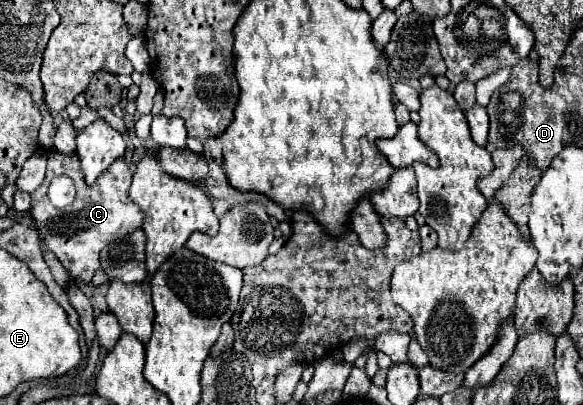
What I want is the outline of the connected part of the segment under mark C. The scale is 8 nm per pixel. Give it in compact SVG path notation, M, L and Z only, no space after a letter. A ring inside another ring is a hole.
M54 150L48 156L48 168L46 178L42 186L32 194L32 218L36 220L36 228L40 234L40 240L46 248L50 248L56 258L62 262L62 266L70 272L74 280L90 282L94 272L98 270L98 256L104 246L114 242L116 238L122 238L134 230L138 230L144 222L142 210L128 198L128 188L132 182L132 174L128 172L128 166L124 158L118 158L106 172L100 174L98 182L94 186L88 186L82 178L78 158L76 154L64 156L54 154ZM54 176L70 176L76 184L76 200L66 208L56 208L48 200L46 192Z

